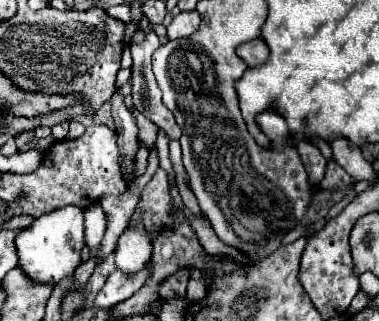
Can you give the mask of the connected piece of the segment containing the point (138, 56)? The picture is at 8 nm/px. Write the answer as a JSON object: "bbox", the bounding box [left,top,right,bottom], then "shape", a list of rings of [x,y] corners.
{"bbox":[132,32,180,138],"shape":[[[146,32],[146,40],[142,44],[132,46],[132,102],[134,108],[140,110],[146,118],[150,118],[156,126],[164,128],[170,138],[180,138],[180,128],[176,126],[174,114],[164,106],[162,92],[152,74],[152,54],[160,48],[160,38],[152,32]]]}

